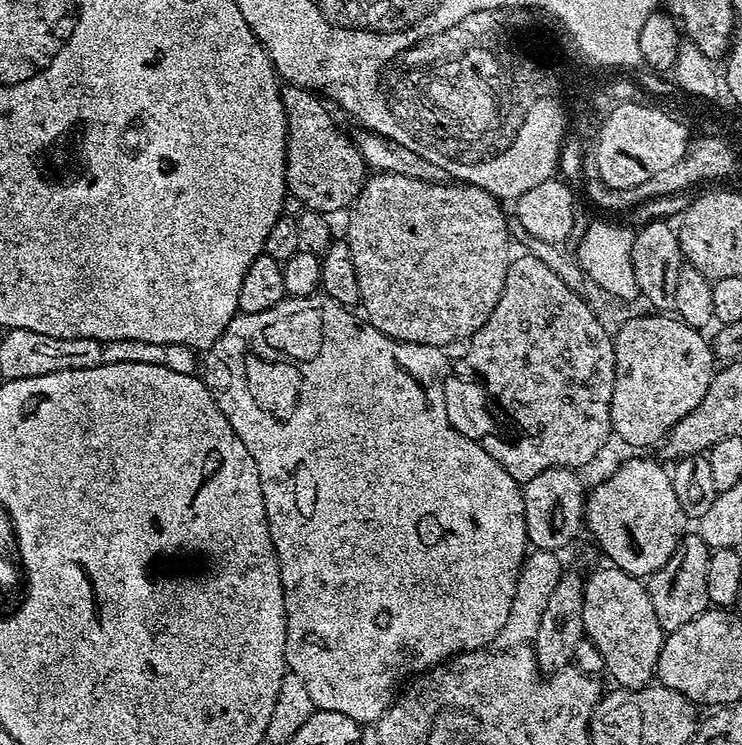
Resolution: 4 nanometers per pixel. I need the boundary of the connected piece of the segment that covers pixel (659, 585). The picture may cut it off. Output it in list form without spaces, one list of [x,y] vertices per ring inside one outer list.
[[[686,534],[680,539],[679,546],[670,554],[666,566],[662,566],[652,576],[647,577],[646,587],[650,602],[654,606],[654,615],[664,627],[665,633],[686,626],[698,614],[708,611],[708,591],[706,590],[706,570],[710,566],[712,552],[702,542],[699,534]]]

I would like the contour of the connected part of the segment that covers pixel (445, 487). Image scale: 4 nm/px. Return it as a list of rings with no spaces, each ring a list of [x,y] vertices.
[[[323,294],[315,296],[285,295],[284,300],[270,306],[270,310],[262,310],[258,314],[240,312],[232,319],[230,326],[226,326],[226,330],[222,330],[218,342],[214,342],[214,346],[210,346],[203,353],[204,372],[202,371],[202,379],[210,390],[214,402],[218,402],[218,410],[222,410],[222,414],[226,414],[226,422],[230,422],[230,426],[234,426],[234,434],[238,434],[238,438],[242,438],[242,446],[246,446],[246,450],[250,450],[250,458],[254,458],[254,466],[258,466],[258,478],[262,482],[262,502],[266,506],[268,529],[270,530],[270,538],[274,542],[274,550],[278,558],[282,586],[284,587],[284,601],[286,602],[286,658],[284,663],[287,671],[298,674],[298,678],[302,678],[302,682],[306,682],[306,690],[317,709],[334,710],[338,714],[346,714],[346,718],[354,718],[354,722],[358,722],[362,726],[372,726],[382,718],[382,714],[386,714],[386,710],[392,705],[393,700],[401,691],[402,685],[409,678],[427,673],[429,668],[435,668],[443,660],[448,660],[460,652],[478,652],[487,649],[495,641],[498,630],[502,630],[507,616],[510,615],[510,602],[514,602],[516,579],[520,573],[520,567],[524,565],[524,557],[529,551],[530,545],[526,534],[524,494],[521,481],[510,478],[510,474],[506,474],[503,466],[494,462],[494,458],[490,458],[490,454],[486,454],[486,450],[482,450],[482,446],[478,446],[478,442],[474,442],[458,430],[454,430],[446,418],[444,377],[450,372],[447,356],[449,353],[443,348],[435,348],[425,344],[407,344],[401,340],[390,338],[386,334],[382,334],[382,330],[365,322],[359,315],[356,317],[354,313],[352,308],[342,306],[338,302],[334,302],[334,298]]]

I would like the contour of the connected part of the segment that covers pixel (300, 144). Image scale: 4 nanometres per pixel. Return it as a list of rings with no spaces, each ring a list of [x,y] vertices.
[[[285,83],[280,97],[288,127],[286,182],[291,199],[314,212],[343,213],[356,201],[366,179],[362,154],[350,136],[336,125],[335,118],[328,113],[329,105],[313,89]]]

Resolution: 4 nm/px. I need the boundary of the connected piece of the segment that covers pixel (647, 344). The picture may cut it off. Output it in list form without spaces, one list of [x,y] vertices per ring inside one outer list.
[[[672,314],[632,316],[620,329],[615,329],[614,398],[610,402],[610,422],[615,439],[625,440],[632,450],[644,450],[667,437],[668,431],[682,422],[702,402],[714,375],[714,357],[709,337],[701,329],[686,326]]]

